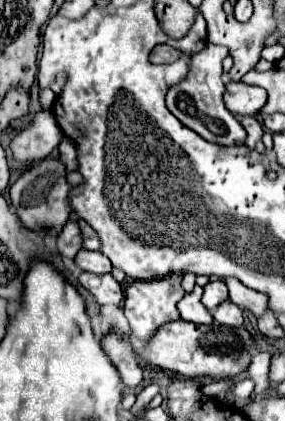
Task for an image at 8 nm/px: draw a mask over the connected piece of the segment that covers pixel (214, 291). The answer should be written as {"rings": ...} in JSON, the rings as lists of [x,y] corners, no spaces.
{"rings":[[[212,279],[212,281],[208,281],[208,285],[204,287],[204,295],[202,295],[202,305],[208,309],[208,311],[212,311],[212,309],[216,309],[222,301],[226,301],[228,299],[228,289],[226,289],[226,285],[224,285],[224,281],[222,279]]]}

